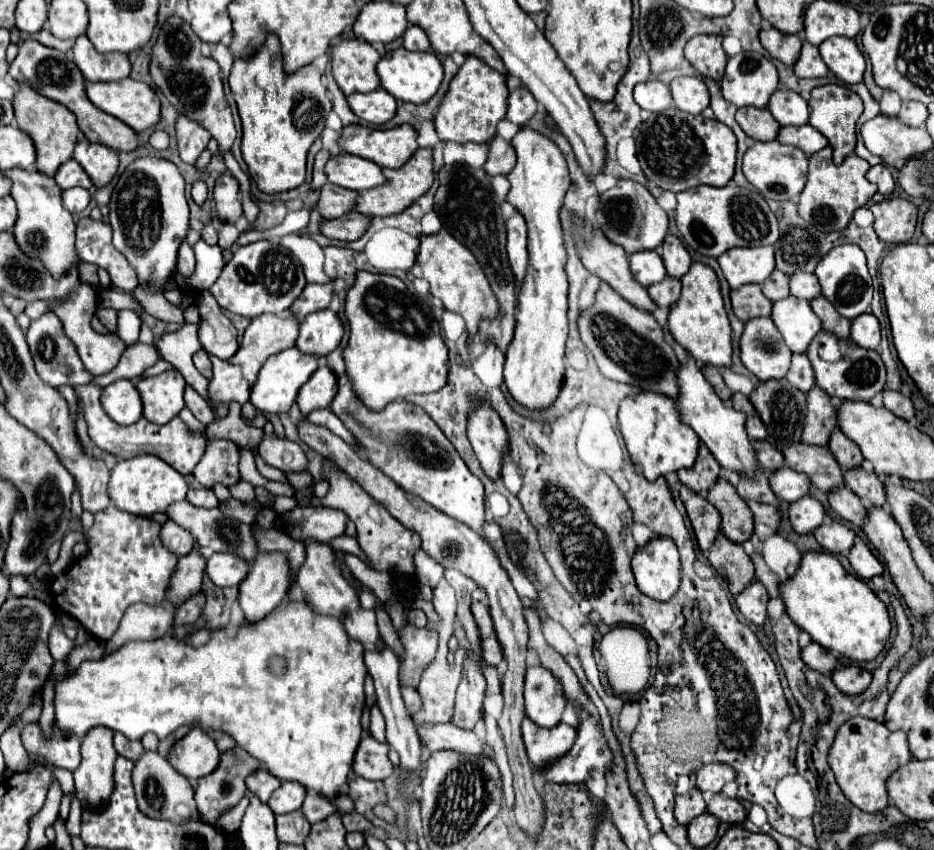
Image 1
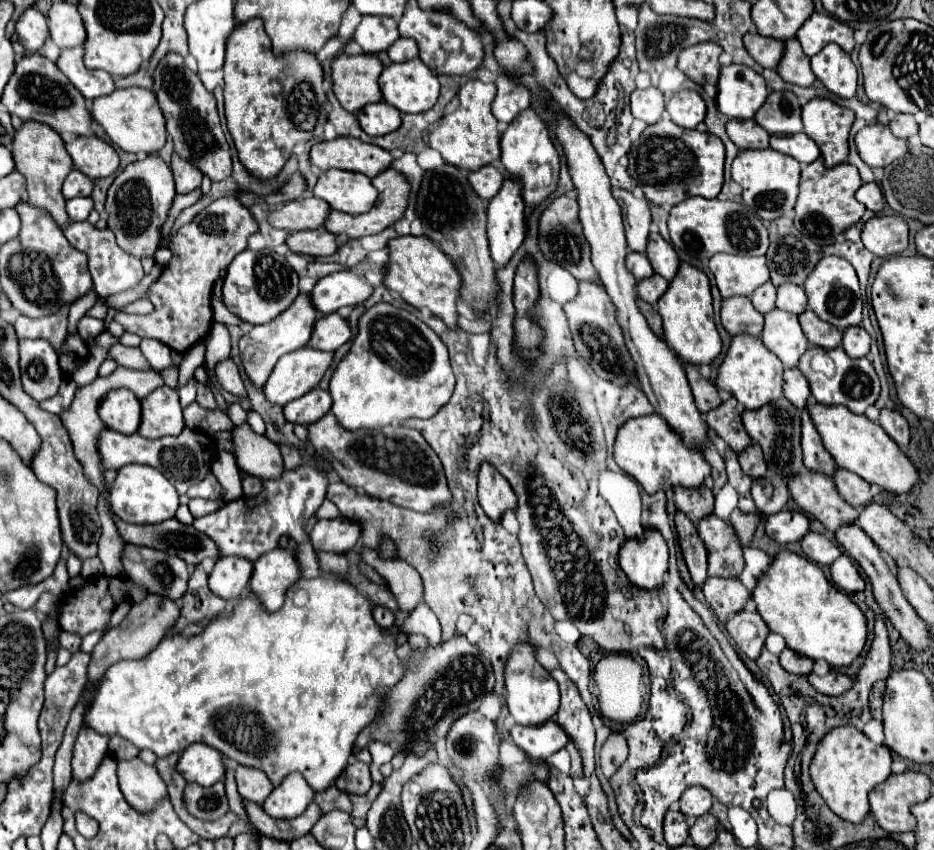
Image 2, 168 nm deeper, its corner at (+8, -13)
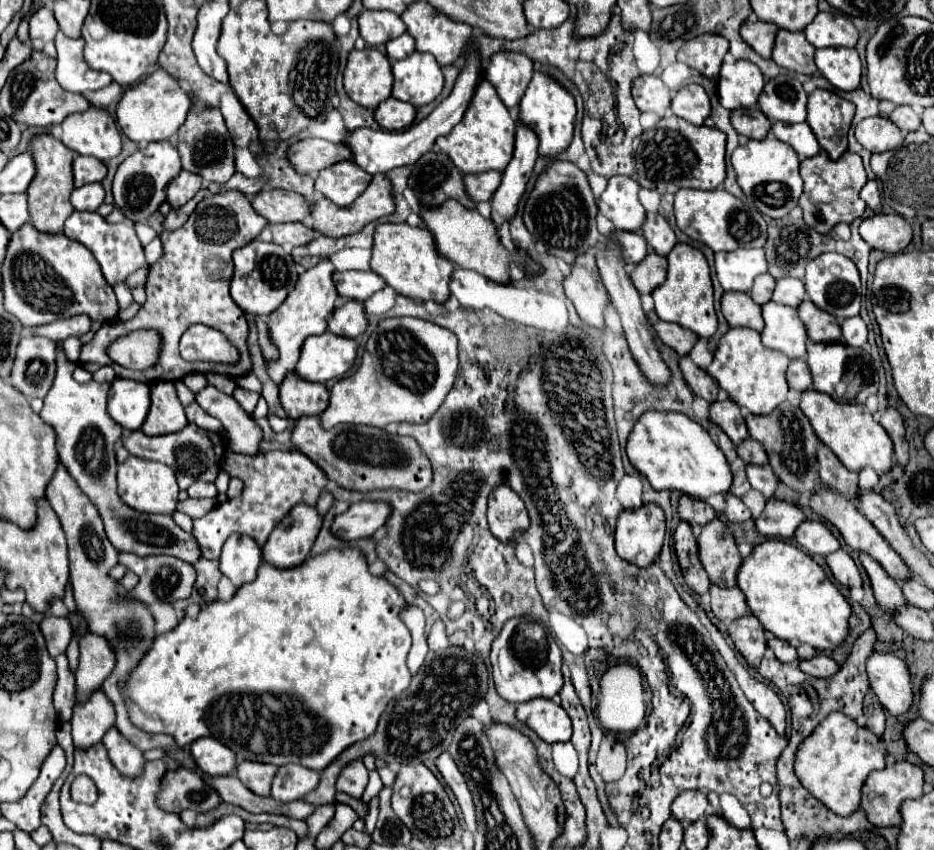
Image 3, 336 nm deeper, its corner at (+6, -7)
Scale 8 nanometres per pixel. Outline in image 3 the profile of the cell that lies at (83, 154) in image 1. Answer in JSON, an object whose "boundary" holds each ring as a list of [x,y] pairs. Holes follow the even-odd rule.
{"boundary":[[[91,104],[81,114],[69,114],[61,128],[61,142],[77,154],[95,156],[105,162],[121,152],[121,134],[113,116],[103,108]]]}

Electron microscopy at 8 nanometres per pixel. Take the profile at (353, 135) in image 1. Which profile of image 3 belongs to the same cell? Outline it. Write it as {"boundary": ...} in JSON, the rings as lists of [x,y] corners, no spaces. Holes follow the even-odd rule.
{"boundary":[[[305,138],[305,140],[291,144],[287,150],[287,156],[289,156],[291,166],[299,174],[311,174],[335,162],[349,160],[351,152],[343,144],[333,144],[333,142],[319,140],[319,138]]]}

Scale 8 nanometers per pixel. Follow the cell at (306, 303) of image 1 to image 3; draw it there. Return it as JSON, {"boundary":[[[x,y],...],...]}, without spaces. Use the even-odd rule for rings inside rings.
{"boundary":[[[373,270],[335,272],[333,278],[335,278],[335,284],[337,284],[339,296],[357,294],[357,296],[343,296],[343,298],[355,298],[355,300],[367,300],[369,296],[373,296],[375,292],[379,292],[379,290],[383,290],[387,286],[385,280],[379,274],[375,274]]]}

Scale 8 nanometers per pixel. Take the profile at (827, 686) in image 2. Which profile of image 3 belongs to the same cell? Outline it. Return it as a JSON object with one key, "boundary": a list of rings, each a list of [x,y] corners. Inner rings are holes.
{"boundary":[[[817,654],[809,660],[801,660],[799,662],[799,668],[809,674],[809,676],[815,676],[815,678],[827,678],[827,676],[833,676],[837,670],[839,670],[839,664],[825,656],[825,654]]]}

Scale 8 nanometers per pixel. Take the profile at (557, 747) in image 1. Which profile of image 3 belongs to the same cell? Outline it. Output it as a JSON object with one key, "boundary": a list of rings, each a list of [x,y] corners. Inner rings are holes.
{"boundary":[[[533,698],[533,702],[517,704],[517,718],[549,744],[571,738],[571,718],[549,698]]]}

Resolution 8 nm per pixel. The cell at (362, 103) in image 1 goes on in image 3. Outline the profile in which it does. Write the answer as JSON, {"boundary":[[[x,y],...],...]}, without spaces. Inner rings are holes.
{"boundary":[[[387,98],[375,110],[375,120],[387,130],[403,130],[413,124],[417,108],[397,98]]]}

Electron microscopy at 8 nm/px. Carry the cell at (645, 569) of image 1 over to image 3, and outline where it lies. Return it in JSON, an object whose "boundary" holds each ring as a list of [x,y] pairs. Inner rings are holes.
{"boundary":[[[659,504],[623,510],[617,518],[615,548],[621,558],[641,568],[655,562],[665,538],[665,518]]]}

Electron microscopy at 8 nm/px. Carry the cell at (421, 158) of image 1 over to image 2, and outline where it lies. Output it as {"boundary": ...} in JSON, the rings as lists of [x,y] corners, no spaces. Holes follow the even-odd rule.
{"boundary":[[[389,168],[389,170],[385,170],[385,172],[381,172],[379,176],[373,178],[373,186],[377,188],[379,198],[377,198],[375,206],[369,212],[359,214],[359,216],[351,216],[351,214],[343,214],[343,212],[331,210],[331,214],[329,214],[327,222],[325,222],[327,230],[335,232],[335,234],[347,234],[351,238],[359,238],[359,236],[367,236],[367,234],[377,234],[377,232],[389,228],[391,224],[395,224],[403,216],[403,212],[407,210],[407,204],[409,204],[411,186],[409,186],[407,178],[401,172]]]}

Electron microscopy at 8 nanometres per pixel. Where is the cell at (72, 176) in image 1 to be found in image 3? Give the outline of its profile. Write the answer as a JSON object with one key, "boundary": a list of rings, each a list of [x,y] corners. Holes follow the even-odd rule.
{"boundary":[[[75,156],[73,158],[73,176],[75,176],[77,188],[91,184],[91,182],[101,182],[107,176],[107,166],[99,158]]]}

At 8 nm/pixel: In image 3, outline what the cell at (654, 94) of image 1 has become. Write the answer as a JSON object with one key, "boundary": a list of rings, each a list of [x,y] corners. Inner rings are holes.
{"boundary":[[[651,74],[633,80],[633,100],[641,112],[655,112],[659,116],[665,116],[671,96],[663,80]]]}

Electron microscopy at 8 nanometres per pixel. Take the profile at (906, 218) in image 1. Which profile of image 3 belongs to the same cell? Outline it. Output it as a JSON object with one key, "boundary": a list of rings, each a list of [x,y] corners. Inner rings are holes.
{"boundary":[[[875,214],[859,226],[861,238],[875,250],[897,254],[911,242],[911,226],[899,214]]]}

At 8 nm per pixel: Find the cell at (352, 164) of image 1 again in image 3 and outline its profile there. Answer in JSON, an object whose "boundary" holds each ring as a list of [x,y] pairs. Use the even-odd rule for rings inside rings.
{"boundary":[[[351,160],[337,162],[325,170],[321,170],[315,178],[315,192],[321,192],[337,206],[349,206],[363,190],[369,186],[371,174],[365,174]]]}

